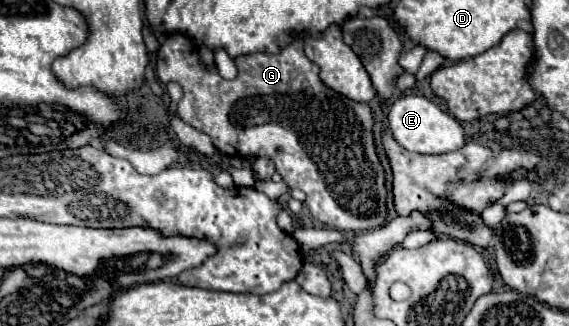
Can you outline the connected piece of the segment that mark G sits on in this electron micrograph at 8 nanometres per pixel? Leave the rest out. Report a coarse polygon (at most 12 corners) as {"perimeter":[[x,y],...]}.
{"perimeter":[[183,33],[157,77],[227,155],[269,157],[339,231],[387,221],[373,111],[303,41],[235,57]]}

